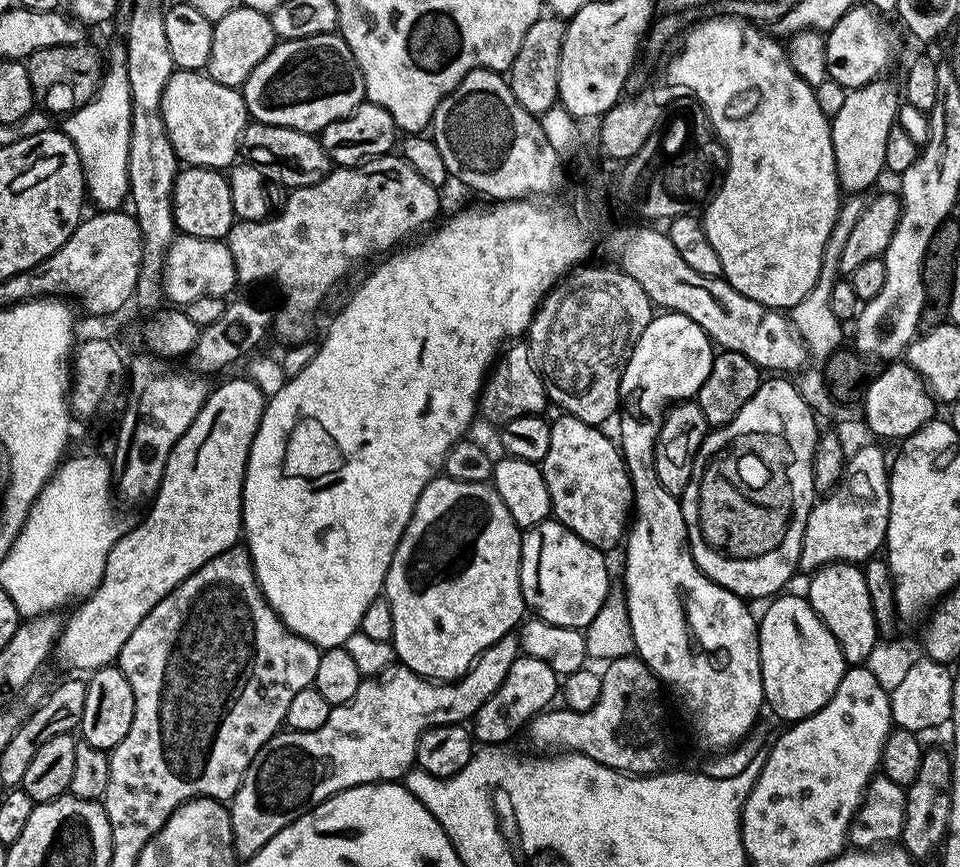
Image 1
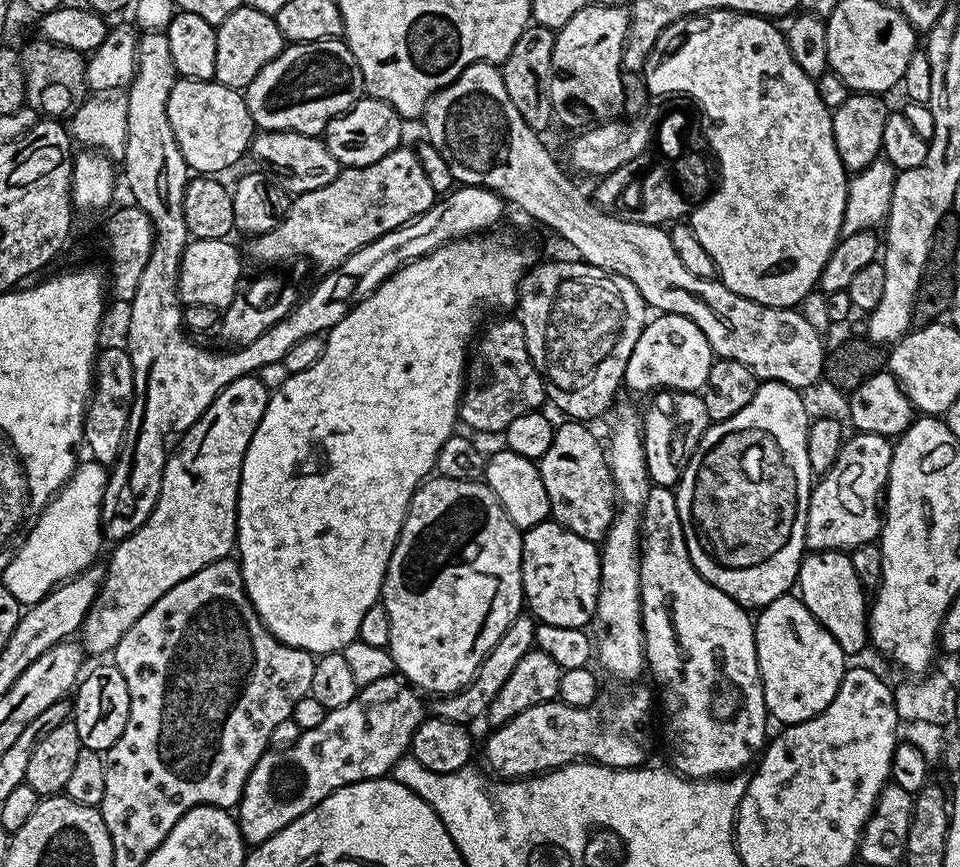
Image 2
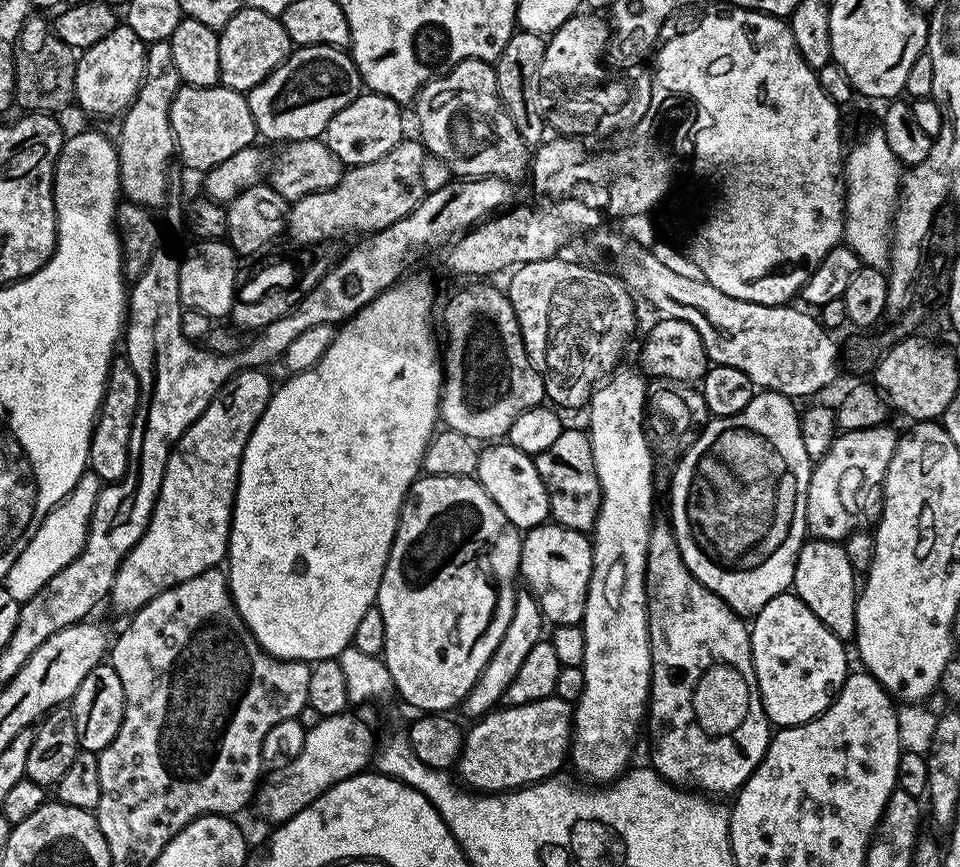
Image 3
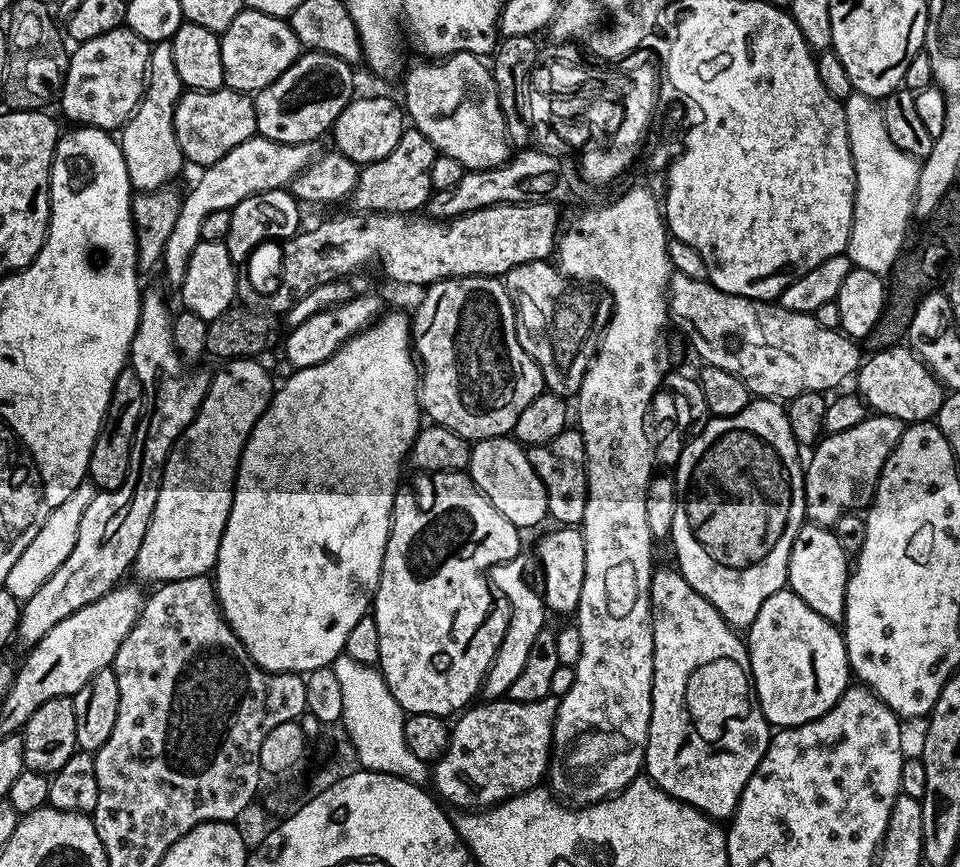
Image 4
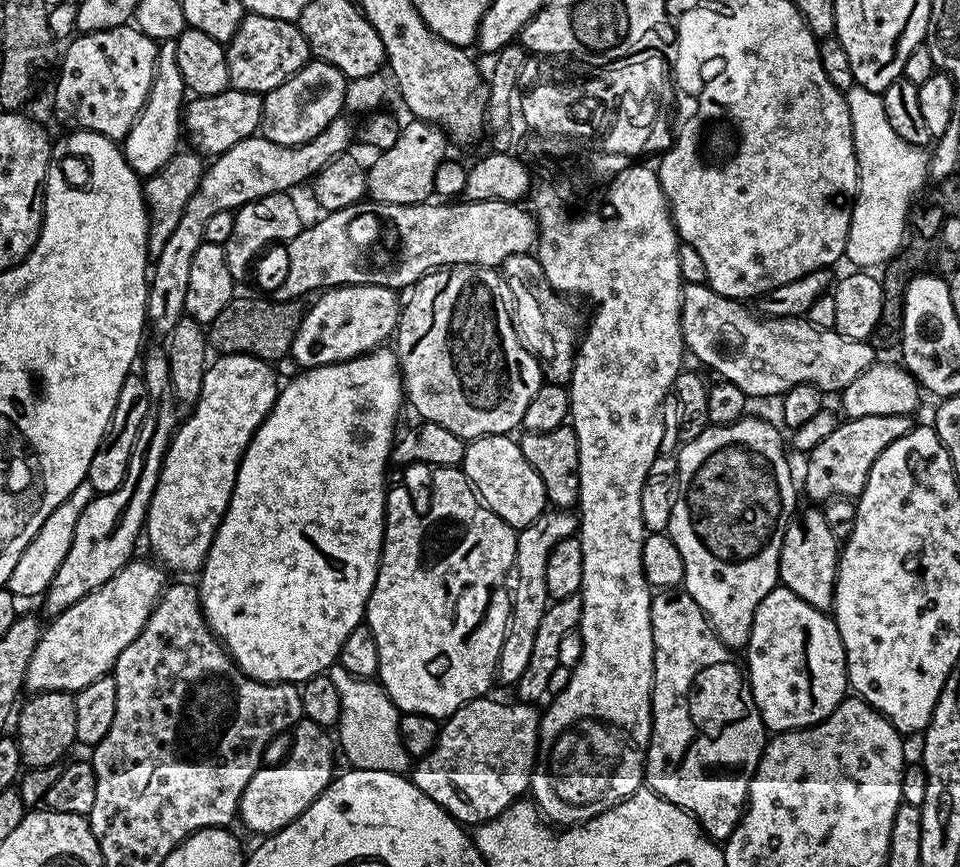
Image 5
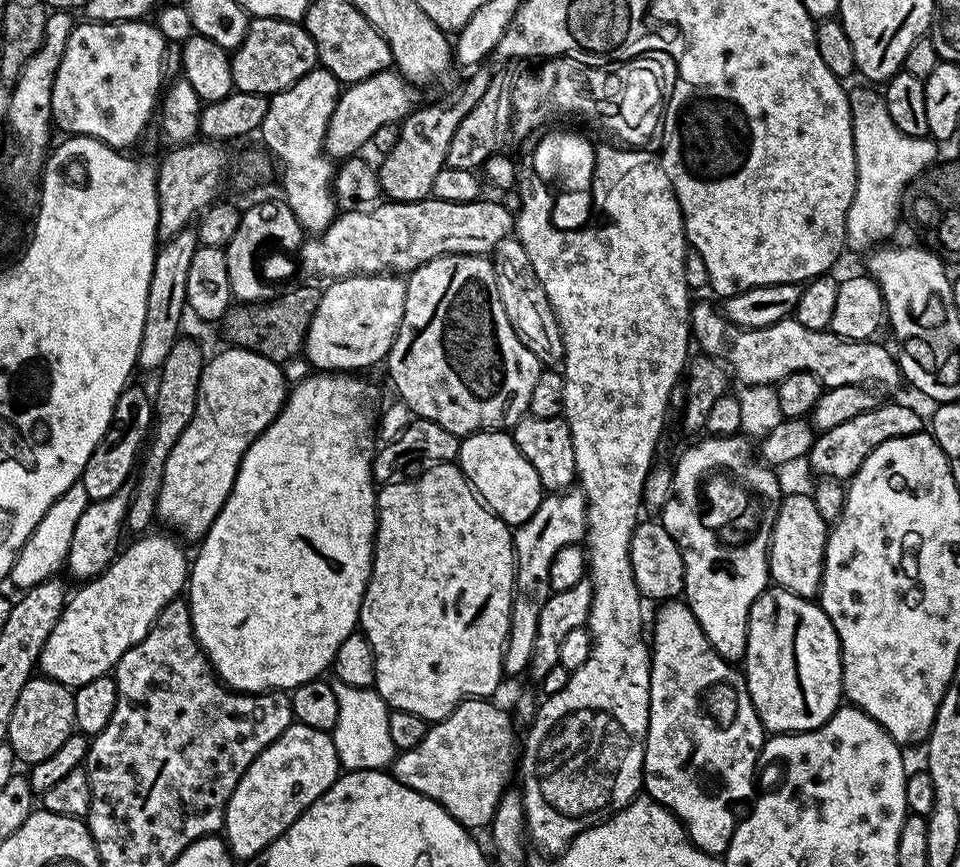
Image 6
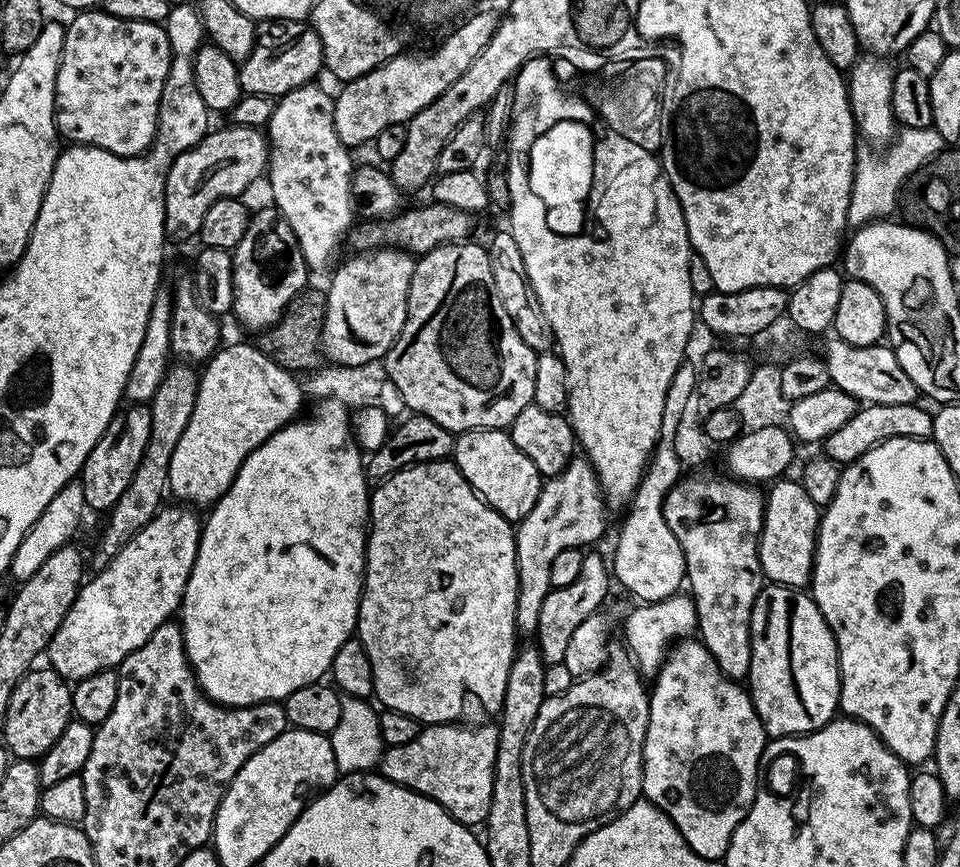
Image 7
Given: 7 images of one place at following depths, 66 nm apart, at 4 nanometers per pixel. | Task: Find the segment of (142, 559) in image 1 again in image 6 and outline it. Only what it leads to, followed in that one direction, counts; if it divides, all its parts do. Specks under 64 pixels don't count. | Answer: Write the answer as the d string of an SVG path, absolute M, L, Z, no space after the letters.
M228 346L225 349L225 352L218 353L213 360L211 357L205 363L198 386L196 413L194 418L190 418L190 426L182 430L182 438L174 442L174 450L170 450L170 458L166 458L166 470L162 474L162 490L158 494L156 515L159 523L169 524L173 528L169 529L184 542L203 540L234 486L246 450L260 437L262 430L274 422L290 391L289 385L284 382L281 365L245 348Z

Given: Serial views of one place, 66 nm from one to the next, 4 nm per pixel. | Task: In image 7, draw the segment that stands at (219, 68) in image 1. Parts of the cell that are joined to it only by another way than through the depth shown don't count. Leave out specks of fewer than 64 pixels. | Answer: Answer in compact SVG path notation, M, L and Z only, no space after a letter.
M262 20L256 25L254 50L239 65L240 87L250 96L279 98L303 84L313 83L324 68L322 42L304 20Z

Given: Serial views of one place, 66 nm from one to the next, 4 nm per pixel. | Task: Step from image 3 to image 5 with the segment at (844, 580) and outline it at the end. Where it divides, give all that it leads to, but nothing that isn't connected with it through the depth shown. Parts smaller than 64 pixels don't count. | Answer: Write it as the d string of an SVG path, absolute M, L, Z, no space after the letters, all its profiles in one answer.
M816 506L808 507L812 508L793 515L786 526L786 534L782 538L779 583L810 606L828 610L831 609L832 595L836 589L836 564L840 561L841 545L837 533L826 522L823 511Z

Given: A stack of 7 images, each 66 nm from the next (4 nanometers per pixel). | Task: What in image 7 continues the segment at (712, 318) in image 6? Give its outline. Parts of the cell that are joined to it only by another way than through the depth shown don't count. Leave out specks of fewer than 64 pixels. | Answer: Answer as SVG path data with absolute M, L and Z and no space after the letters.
M832 338L824 348L822 359L828 368L829 381L846 394L853 396L857 402L863 402L865 405L917 403L918 393L914 382L910 382L910 374L902 370L891 347L883 343L854 346L845 340Z

